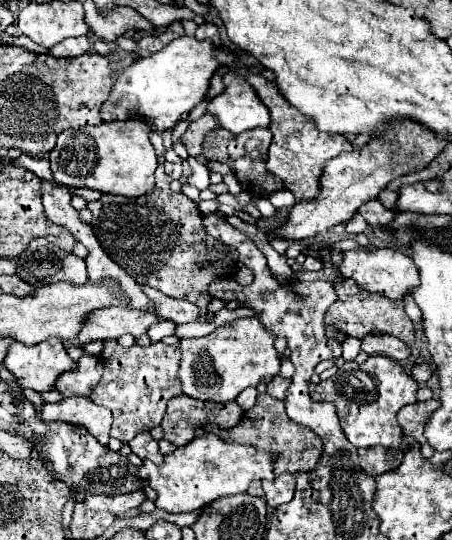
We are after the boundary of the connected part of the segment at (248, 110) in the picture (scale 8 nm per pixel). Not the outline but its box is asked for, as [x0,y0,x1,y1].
[207,72,269,134]

